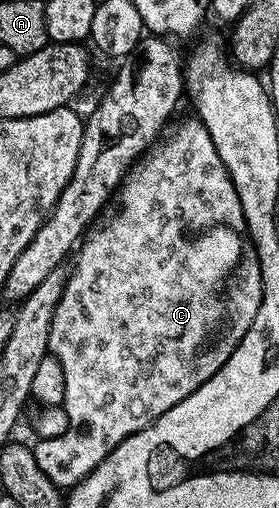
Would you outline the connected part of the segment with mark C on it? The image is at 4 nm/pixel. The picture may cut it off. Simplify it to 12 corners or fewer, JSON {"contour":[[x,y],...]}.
{"contour":[[198,118],[132,167],[49,330],[80,484],[240,351],[263,297]]}

